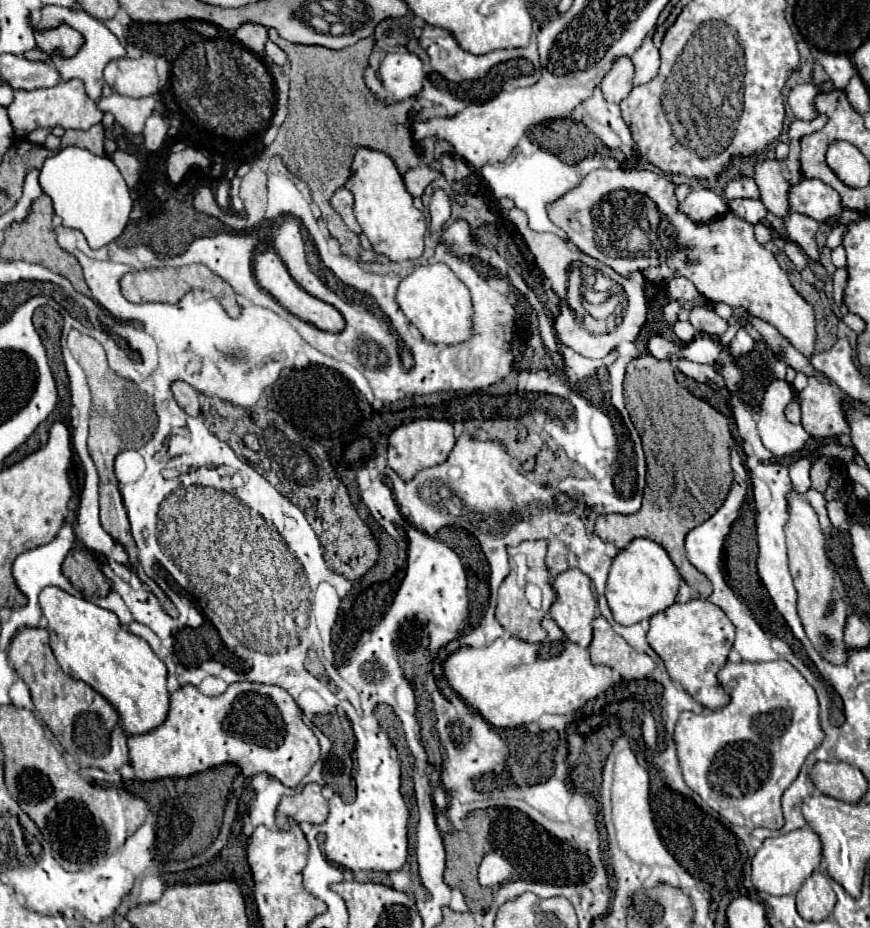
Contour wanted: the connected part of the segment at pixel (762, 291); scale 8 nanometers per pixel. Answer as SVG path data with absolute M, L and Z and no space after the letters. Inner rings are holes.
M596 169L586 175L574 191L568 191L558 203L550 205L550 219L570 235L570 243L576 249L606 263L620 275L644 271L662 261L670 263L676 275L688 277L710 301L742 307L750 315L774 323L802 355L812 357L816 347L814 307L792 287L774 253L754 239L754 227L730 213L704 225L690 223L690 219L678 211L674 187L672 181L654 171ZM602 199L604 223L600 223L598 229L596 219L600 219ZM686 255L696 257L698 263L686 265Z

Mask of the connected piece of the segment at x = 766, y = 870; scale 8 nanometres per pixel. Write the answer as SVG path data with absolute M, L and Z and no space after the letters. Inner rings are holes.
M802 827L796 831L790 831L780 837L766 839L762 847L752 857L752 885L756 891L766 895L796 895L802 883L812 875L814 869L818 869L822 861L822 843L818 835L810 827Z

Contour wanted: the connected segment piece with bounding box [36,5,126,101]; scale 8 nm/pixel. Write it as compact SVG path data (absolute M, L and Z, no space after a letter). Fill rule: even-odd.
M46 5L46 7L42 7L42 17L40 17L38 25L36 25L36 31L48 31L48 29L54 29L54 27L60 27L60 25L68 25L74 31L78 31L84 37L84 43L82 43L82 47L78 49L78 53L74 57L64 57L60 51L54 51L52 53L52 61L54 61L54 65L56 65L56 69L62 75L64 81L68 81L68 79L80 79L80 81L84 81L88 97L96 101L102 95L102 87L104 87L102 71L104 71L106 63L110 59L124 57L126 49L122 47L122 43L118 41L118 37L102 21L94 19L86 11L68 9L68 7L60 7L60 5Z

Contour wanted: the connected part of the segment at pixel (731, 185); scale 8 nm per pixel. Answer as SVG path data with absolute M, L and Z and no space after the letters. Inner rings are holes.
M742 177L742 179L728 181L728 185L724 189L724 197L728 201L734 201L734 199L760 199L760 191L758 191L754 179Z

